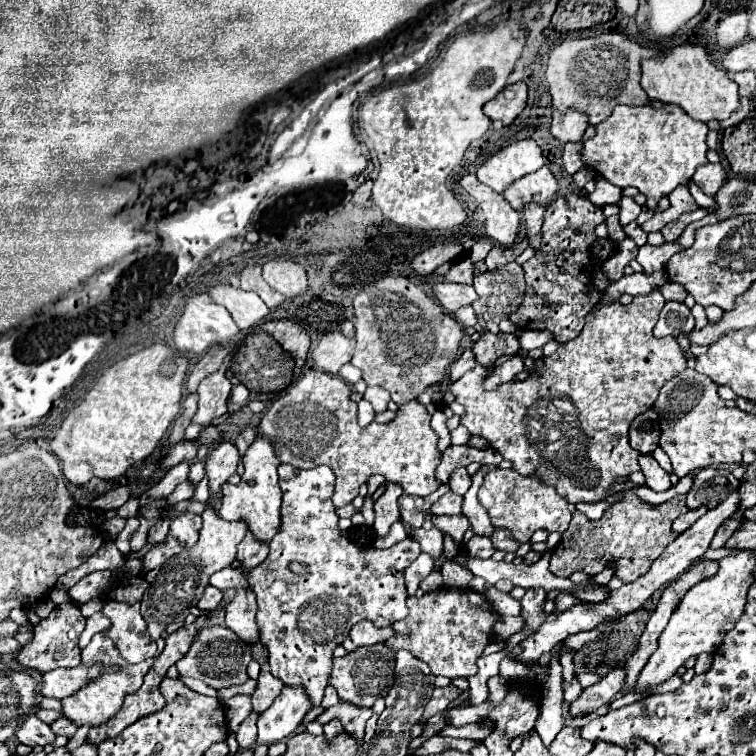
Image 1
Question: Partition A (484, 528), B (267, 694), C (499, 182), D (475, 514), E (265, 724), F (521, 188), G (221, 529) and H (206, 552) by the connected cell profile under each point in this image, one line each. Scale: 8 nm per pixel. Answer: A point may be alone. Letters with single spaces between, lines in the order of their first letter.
A D
B
C
E
F
G H

